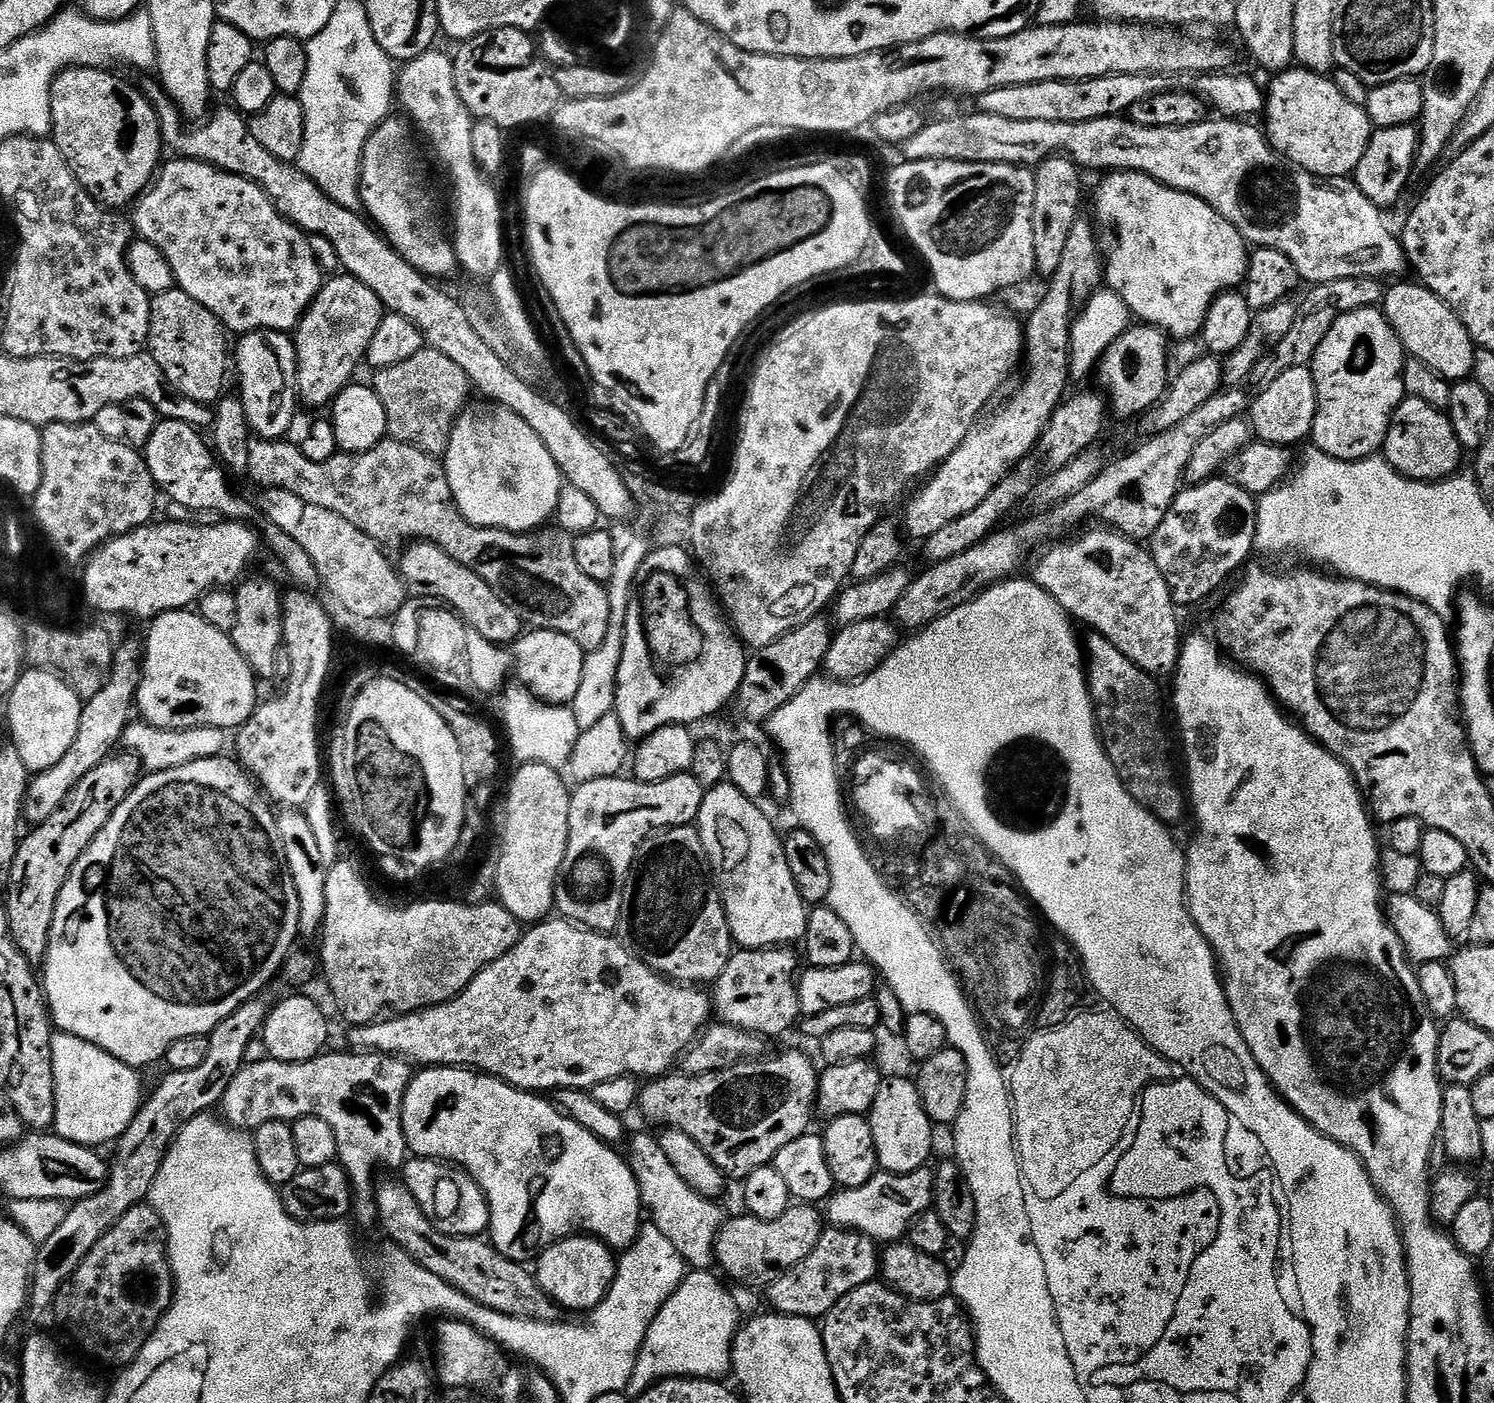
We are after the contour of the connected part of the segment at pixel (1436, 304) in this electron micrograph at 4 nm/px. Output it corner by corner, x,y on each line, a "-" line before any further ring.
1404,282
1393,283
1396,285
1385,291
1382,311
1394,334
1398,334
1405,353
1413,360
1426,362
1426,366
1430,366
1430,370
1437,372
1444,380
1455,382
1469,379
1478,345
1470,338
1466,326
1462,326
1458,314
1454,314
1454,310
1450,310
1450,306
1446,306
1438,294
1423,284
1400,283

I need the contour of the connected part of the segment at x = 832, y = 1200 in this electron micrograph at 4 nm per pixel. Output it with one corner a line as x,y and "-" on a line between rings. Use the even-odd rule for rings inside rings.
928,1166
910,1174
877,1171
866,1186
833,1191
826,1201
827,1223
833,1228
851,1228
866,1234
880,1246
903,1241
914,1218
932,1208
935,1182
936,1173

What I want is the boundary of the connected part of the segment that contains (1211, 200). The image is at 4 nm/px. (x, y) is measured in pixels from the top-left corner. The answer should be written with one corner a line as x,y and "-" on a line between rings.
979,110
973,111
973,116
948,116
945,120
936,120
925,123
922,130
918,130
918,134
914,134
914,138
910,138
910,142
902,145
904,152
903,159
907,162
922,162
923,160
949,160
950,162
970,162
971,164
1015,164
1017,166
1035,166
1041,160
1046,160
1050,156
1063,154
1076,163
1076,167
1081,170
1093,168
1099,174
1112,172
1141,172
1150,178
1154,178
1159,184
1164,184
1167,188
1176,188
1179,192
1188,192
1191,196
1202,198
1202,202
1206,202
1218,214
1222,214
1222,218
1226,218
1226,222
1234,225
1239,232
1248,241
1249,245
1258,248
1273,248
1274,250
1282,250
1282,254
1286,254
1286,258
1290,258
1290,262
1294,262
1294,266
1298,270
1301,281
1307,282
1309,285
1315,286
1325,284
1326,282
1334,282
1342,278
1358,278
1359,276
1369,276
1371,280
1380,280
1384,276
1396,276
1392,278
1400,278
1405,271
1409,271
1410,265
1408,257
1404,255
1403,243
1394,233
1388,229
1388,224
1384,221
1385,213
1374,206
1374,202
1370,202
1370,198
1366,198
1366,194
1362,194
1362,190
1358,190
1355,179
1346,176
1315,176
1301,168
1295,168
1284,157
1279,156
1268,142
1267,135
1259,127
1255,128
1255,123
1245,122
1240,118
1205,118
1200,124
1194,126
1182,126
1181,128
1155,128
1154,126
1142,126
1135,124
1131,118
1125,118
1123,115
1107,116
1106,118
1094,118
1090,122
1014,122
1014,118
998,118
998,114
986,114

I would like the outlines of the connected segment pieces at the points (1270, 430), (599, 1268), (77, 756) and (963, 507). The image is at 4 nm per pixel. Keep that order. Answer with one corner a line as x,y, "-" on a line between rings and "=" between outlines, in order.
1311,367
1286,370
1282,378
1274,378
1274,382
1255,393
1250,409
1250,423
1255,439
1267,444
1297,446
1311,437
1317,410
1318,390
1314,386
=
571,1236
569,1240
559,1240
557,1244
551,1244
540,1253
535,1261
534,1275
542,1290
561,1309
573,1308
584,1314
598,1307
608,1295
616,1281
617,1263
613,1249
604,1241
590,1236
=
139,639
119,641
116,644
116,656
112,660
106,686
102,686
102,690
98,690
94,698
83,701
81,721
78,723
74,744
55,766
45,772
37,772
29,779
22,813
27,823
29,820
29,825
46,822
46,818
50,818
50,814
54,814
54,810
58,810
58,806
66,802
70,790
74,790
74,786
78,786
78,782
82,782
82,778
86,778
86,774
94,770
94,766
98,766
117,751
116,743
125,739
129,723
134,716
136,691
140,685
140,670
143,666
144,645
=
1079,218
1074,222
1074,230
1070,230
1070,239
1066,241
1066,250
1062,250
1062,263
1058,265
1058,270
1054,270
1054,274
1047,281
1048,293
1041,298
1040,305
1029,314
1028,320
1026,319
1022,364
1028,369
1024,372
1024,381
1021,382
1020,389
992,417
989,415
987,418
981,419
975,428
970,429
966,438
962,438
958,450
954,450
954,454
950,454
950,458
946,458
943,464
931,473
930,479
923,485
925,488
908,505
906,505
907,503
903,505
905,508
902,532
907,539
909,536
910,539
917,540
917,542
928,540
930,534
938,534
938,530
943,530
948,523
954,522
954,518
962,518
962,514
970,514
970,510
977,508
995,488
999,488
1002,478
1036,449
1036,444
1040,441
1040,436
1044,433
1049,418
1065,399
1066,393
1069,391
1069,389
1067,390
1068,384
1070,385
1068,367
1072,361
1072,351
1070,350
1072,323
1080,315
1080,309
1088,303
1088,299
1101,287
1106,276
1105,265
1101,261
1100,264
1096,261
1097,229
1094,227
1093,221
1088,220

